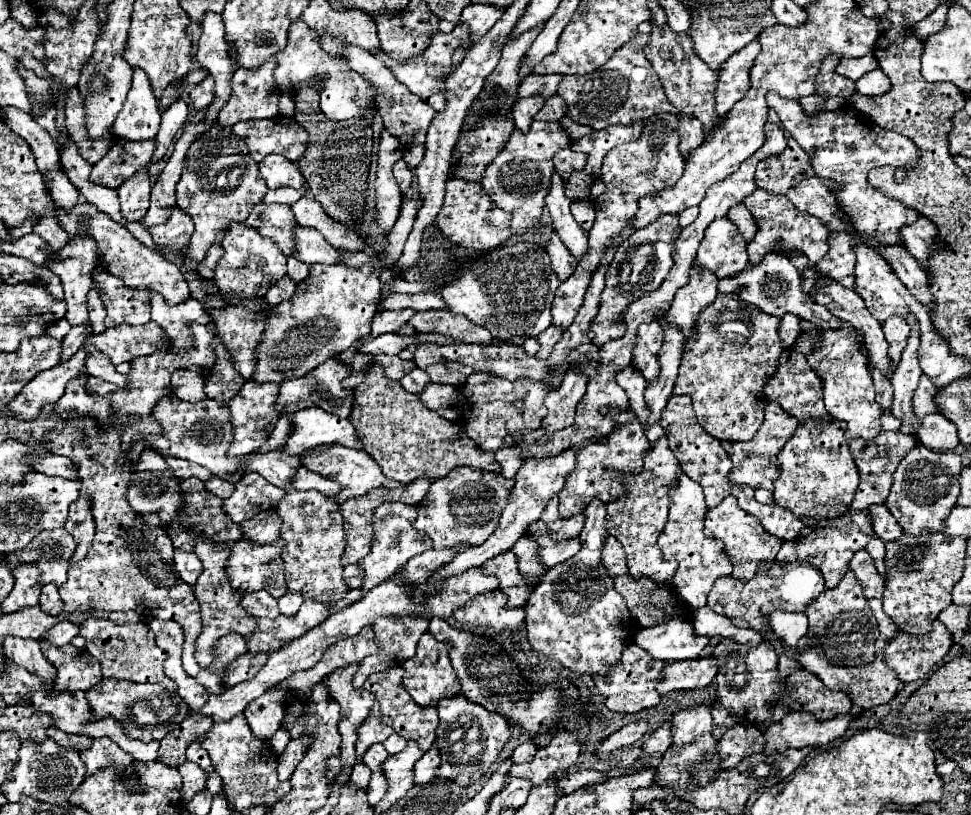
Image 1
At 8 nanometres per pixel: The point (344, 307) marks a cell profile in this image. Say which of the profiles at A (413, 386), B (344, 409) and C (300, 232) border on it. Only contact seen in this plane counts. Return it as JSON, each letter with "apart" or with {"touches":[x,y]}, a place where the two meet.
{"A":"apart","B":{"touches":[308,372]},"C":{"touches":[324,263]}}

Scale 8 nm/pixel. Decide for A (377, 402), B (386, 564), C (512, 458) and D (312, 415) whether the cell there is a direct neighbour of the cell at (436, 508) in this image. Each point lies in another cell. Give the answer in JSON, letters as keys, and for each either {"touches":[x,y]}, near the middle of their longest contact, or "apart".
{"A":{"touches":[466,465]},"B":{"touches":[421,530]},"C":{"touches":[504,476]},"D":"apart"}

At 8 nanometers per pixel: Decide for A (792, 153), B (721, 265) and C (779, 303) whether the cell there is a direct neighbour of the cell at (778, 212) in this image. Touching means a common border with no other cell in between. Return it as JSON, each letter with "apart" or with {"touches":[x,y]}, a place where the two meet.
{"A":{"touches":[768,191]},"B":{"touches":[747,253]},"C":{"touches":[765,254]}}

